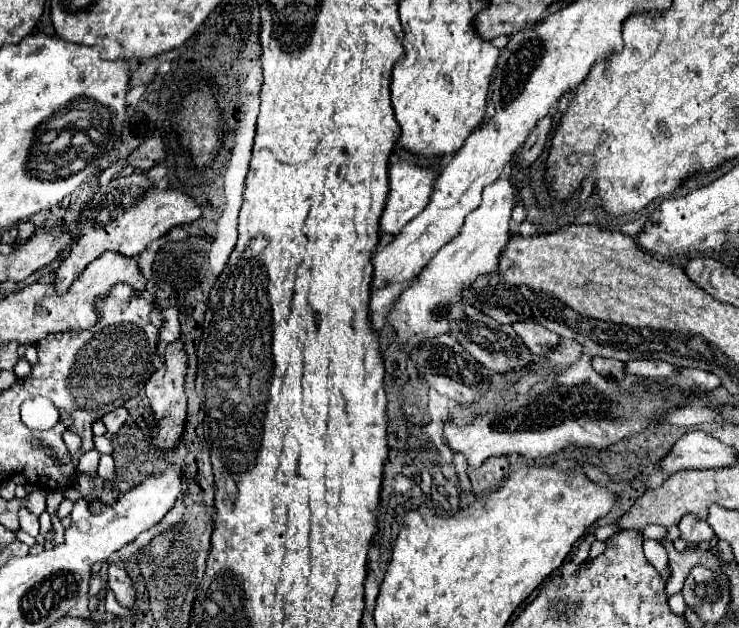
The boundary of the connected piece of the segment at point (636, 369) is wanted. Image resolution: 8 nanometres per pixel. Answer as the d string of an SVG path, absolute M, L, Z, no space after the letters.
M631 360L625 364L625 374L643 378L667 378L673 374L673 366L663 360Z

